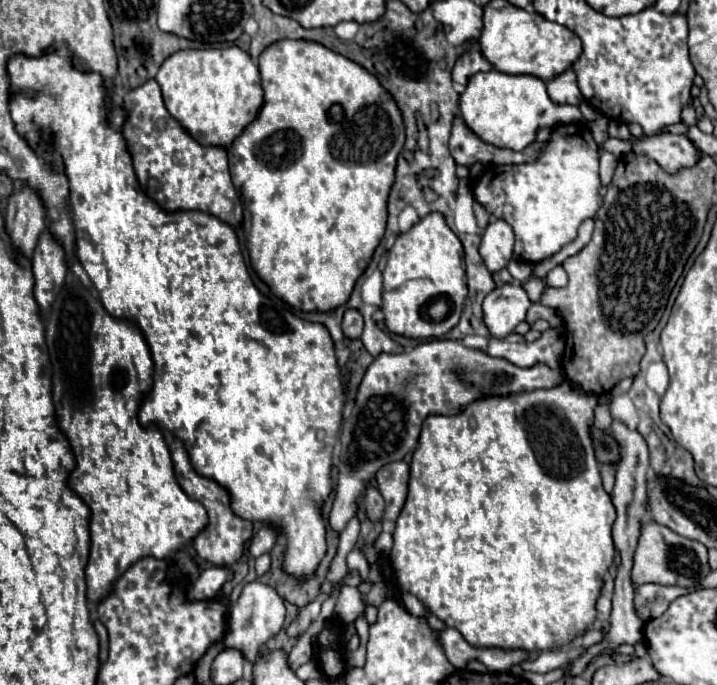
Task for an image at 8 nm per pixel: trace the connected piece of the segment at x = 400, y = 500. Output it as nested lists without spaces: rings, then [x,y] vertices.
[[[406,461],[388,463],[380,469],[380,473],[376,473],[378,491],[386,501],[384,519],[396,521],[396,517],[400,515],[408,493],[408,479],[410,479],[410,467]]]

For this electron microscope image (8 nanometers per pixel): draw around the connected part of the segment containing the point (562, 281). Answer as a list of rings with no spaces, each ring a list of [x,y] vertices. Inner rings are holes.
[[[562,265],[554,267],[552,271],[548,271],[546,285],[550,285],[550,287],[564,287],[566,283],[568,283],[568,275],[566,275],[566,271],[564,271]]]

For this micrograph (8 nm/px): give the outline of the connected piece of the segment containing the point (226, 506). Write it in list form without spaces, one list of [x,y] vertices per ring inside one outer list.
[[[172,439],[170,441],[170,453],[172,453],[172,461],[174,461],[174,471],[176,471],[176,481],[178,485],[184,489],[184,493],[202,503],[204,509],[208,511],[208,527],[194,539],[192,547],[196,549],[198,557],[214,563],[214,565],[234,565],[240,557],[242,557],[242,551],[244,551],[244,543],[252,537],[252,523],[250,521],[244,521],[240,517],[236,517],[230,509],[230,497],[226,493],[226,489],[222,489],[220,485],[216,485],[216,481],[212,479],[206,479],[206,477],[200,477],[190,461],[188,461],[188,453],[184,453],[184,445],[180,445],[180,439]]]

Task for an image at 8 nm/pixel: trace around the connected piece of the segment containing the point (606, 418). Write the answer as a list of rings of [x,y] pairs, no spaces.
[[[598,405],[598,407],[594,409],[594,425],[596,425],[598,429],[604,429],[604,431],[608,431],[610,423],[612,423],[610,407],[606,407],[606,405]]]

